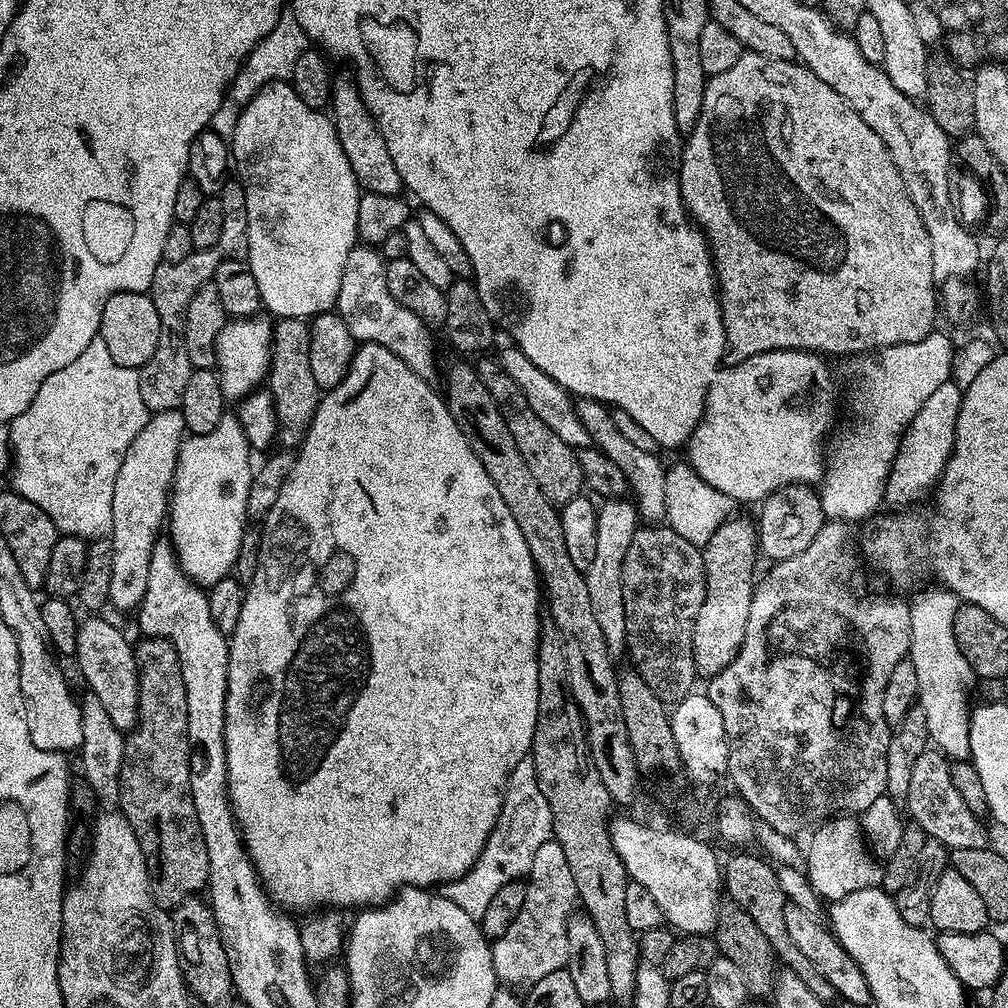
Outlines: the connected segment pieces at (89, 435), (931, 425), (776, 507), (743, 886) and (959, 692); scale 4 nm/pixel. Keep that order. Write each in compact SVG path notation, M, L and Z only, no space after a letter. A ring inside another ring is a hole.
M99 338L92 340L90 346L86 350L82 350L82 354L78 354L78 358L74 358L74 362L70 362L70 366L62 366L62 370L50 374L50 378L46 378L46 382L42 382L38 394L34 394L34 402L30 402L30 406L26 410L22 410L22 414L18 414L10 421L8 442L10 445L10 477L12 476L13 480L13 484L10 484L11 491L30 498L34 502L34 506L38 506L56 523L57 533L111 533L112 515L110 514L110 506L112 505L112 479L118 478L118 466L122 466L121 459L126 458L126 450L130 450L129 443L134 442L138 430L142 430L145 419L146 409L142 402L142 390L138 386L137 373L126 366L118 366L118 362L114 362L114 358L110 358L110 350L106 350L106 342L102 342Z
M947 380L926 398L922 410L914 414L914 418L906 426L902 434L902 442L898 446L898 454L894 454L894 462L890 466L890 474L886 482L884 499L892 510L904 510L907 504L916 504L924 495L931 493L940 482L946 462L954 446L956 419L964 393L954 381Z
M791 484L774 490L762 501L759 508L758 548L763 555L765 552L772 562L789 560L802 554L802 550L806 550L810 542L814 542L826 519L819 491L807 484Z
M748 852L742 853L741 856L730 857L728 864L726 860L722 868L722 884L726 889L727 897L731 903L743 908L746 914L750 914L754 922L758 922L758 930L766 934L770 946L776 951L777 959L783 967L794 970L794 974L798 974L798 978L802 978L802 982L806 982L806 986L810 986L810 990L814 990L814 994L818 994L820 1000L835 1001L837 994L834 986L830 986L830 982L826 982L826 978L822 978L822 974L816 972L814 962L810 962L810 958L806 958L806 954L802 954L802 950L794 946L790 934L786 934L784 891L776 877L776 868L767 859L764 860L758 856L751 856Z
M943 586L931 587L925 590L917 604L911 605L908 656L918 674L918 704L926 712L930 741L949 761L955 762L971 757L968 687L974 681L974 673L970 662L962 658L962 650L958 650L958 642L954 639L954 614L962 601Z

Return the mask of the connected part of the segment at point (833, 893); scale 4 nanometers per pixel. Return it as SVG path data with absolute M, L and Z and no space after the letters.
M846 814L831 817L823 821L811 836L804 854L804 868L808 881L821 899L831 902L857 890L879 887L883 883L883 867L868 851L860 823L855 817Z

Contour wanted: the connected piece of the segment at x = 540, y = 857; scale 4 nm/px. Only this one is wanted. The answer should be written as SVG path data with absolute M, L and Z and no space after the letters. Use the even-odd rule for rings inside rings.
M555 838L538 846L526 883L526 903L518 910L518 918L510 922L506 934L491 941L496 978L504 986L531 986L568 963L568 921L577 911L578 897L570 862Z

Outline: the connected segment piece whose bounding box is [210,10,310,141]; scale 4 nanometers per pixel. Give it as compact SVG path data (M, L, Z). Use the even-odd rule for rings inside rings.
M286 10L278 18L274 30L254 46L254 50L240 65L240 72L231 84L228 85L228 93L224 95L222 106L212 115L211 131L216 132L223 140L231 141L234 134L234 126L238 126L240 111L262 90L262 86L273 84L276 80L288 80L294 70L294 62L302 58L302 54L309 51L310 41L307 34L298 26L298 18L294 18L291 10Z

